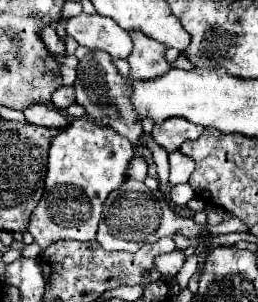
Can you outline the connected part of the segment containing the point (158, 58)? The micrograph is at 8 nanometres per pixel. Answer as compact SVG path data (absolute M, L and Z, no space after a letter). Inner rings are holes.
M129 33L129 35L135 45L131 57L127 57L131 65L131 79L149 81L165 75L171 69L171 65L165 59L165 47L159 41L143 33Z

